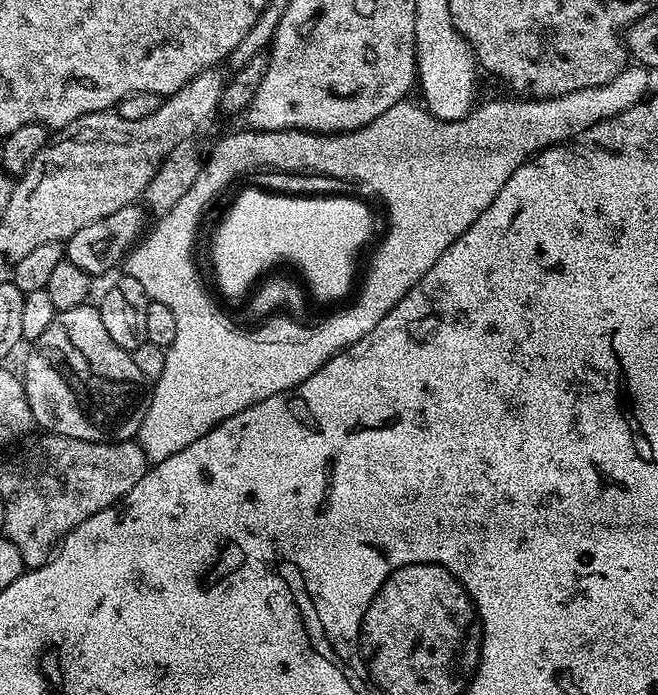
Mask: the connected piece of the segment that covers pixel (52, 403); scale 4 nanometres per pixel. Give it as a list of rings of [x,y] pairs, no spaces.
[[[86,303],[74,310],[57,312],[54,322],[46,326],[42,338],[34,341],[31,348],[32,353],[22,371],[22,381],[35,423],[44,427],[41,429],[45,433],[107,444],[131,440],[139,433],[148,413],[150,388],[142,370],[134,366],[132,353],[110,338],[99,307]]]

